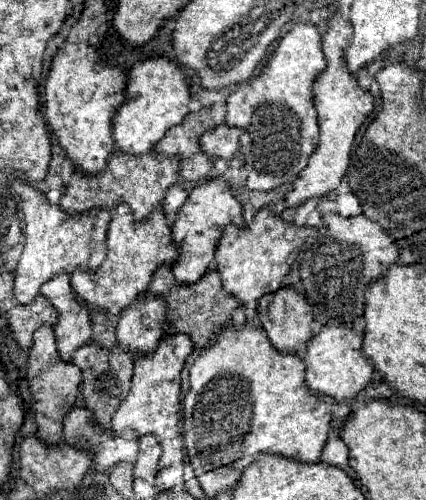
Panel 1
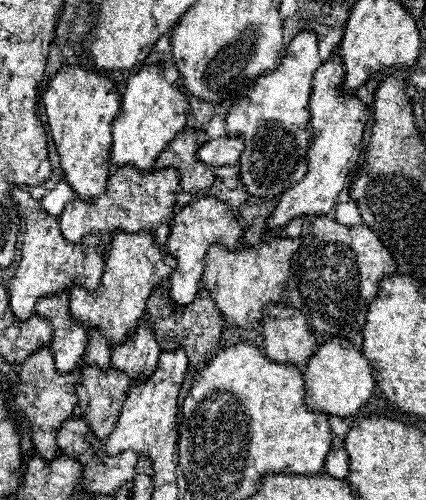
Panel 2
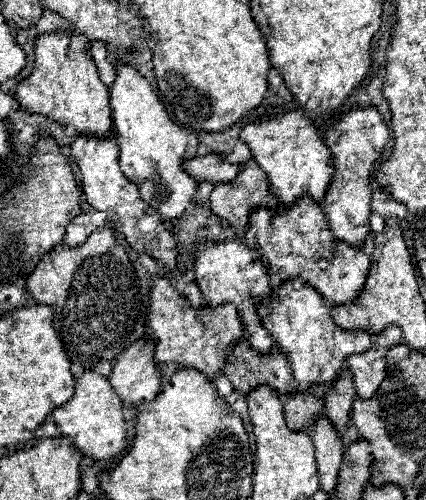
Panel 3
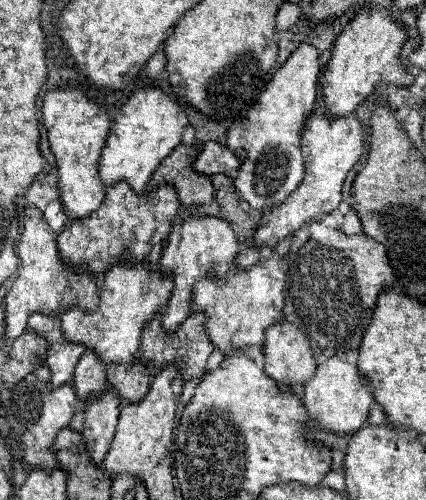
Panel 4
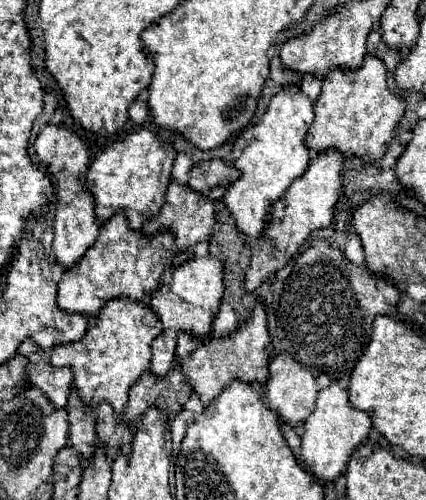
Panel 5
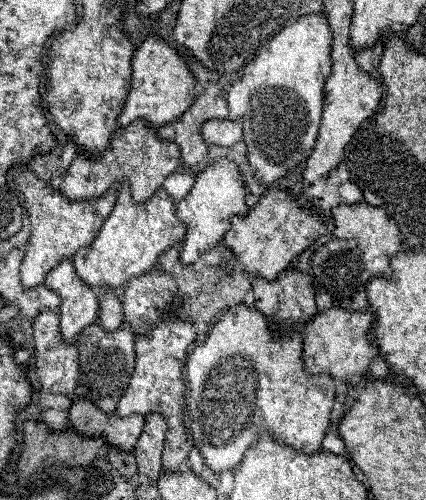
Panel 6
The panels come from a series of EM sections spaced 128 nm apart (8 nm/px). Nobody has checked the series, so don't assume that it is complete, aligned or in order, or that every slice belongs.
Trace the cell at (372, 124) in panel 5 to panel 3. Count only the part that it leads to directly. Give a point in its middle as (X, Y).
(65, 86)

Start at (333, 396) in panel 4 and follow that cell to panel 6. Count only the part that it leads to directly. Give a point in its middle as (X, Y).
(337, 342)

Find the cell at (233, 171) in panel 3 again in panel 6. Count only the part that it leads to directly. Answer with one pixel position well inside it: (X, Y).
(222, 132)

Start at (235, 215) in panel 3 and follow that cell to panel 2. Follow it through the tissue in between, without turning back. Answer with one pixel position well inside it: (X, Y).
(182, 153)

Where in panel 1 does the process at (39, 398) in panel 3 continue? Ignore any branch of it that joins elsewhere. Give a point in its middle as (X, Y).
(422, 332)

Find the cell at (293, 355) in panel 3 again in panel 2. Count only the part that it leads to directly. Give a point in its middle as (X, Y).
(135, 266)

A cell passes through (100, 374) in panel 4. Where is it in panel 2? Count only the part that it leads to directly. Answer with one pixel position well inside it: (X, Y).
(98, 353)

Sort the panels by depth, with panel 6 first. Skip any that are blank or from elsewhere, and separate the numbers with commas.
6, 1, 2, 4, 3, 5

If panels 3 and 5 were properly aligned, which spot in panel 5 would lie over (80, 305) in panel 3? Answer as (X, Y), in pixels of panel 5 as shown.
(345, 305)

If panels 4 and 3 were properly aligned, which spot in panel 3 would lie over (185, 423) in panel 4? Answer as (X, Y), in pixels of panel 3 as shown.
(240, 423)

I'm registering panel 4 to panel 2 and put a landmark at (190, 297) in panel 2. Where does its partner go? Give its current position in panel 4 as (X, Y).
(190, 297)

